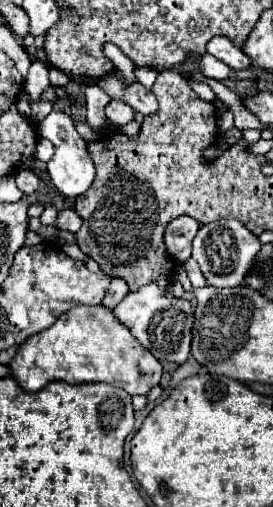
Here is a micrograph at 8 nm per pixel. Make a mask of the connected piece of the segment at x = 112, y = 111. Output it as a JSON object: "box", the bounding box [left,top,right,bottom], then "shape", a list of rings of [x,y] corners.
{"box":[106,100,134,126],"shape":[[[114,100],[114,102],[110,102],[108,106],[106,106],[106,116],[108,116],[108,120],[110,122],[114,122],[114,124],[118,124],[118,126],[124,126],[124,124],[128,124],[128,122],[132,122],[134,120],[134,108],[130,108],[126,102],[122,102],[122,100]]]}

